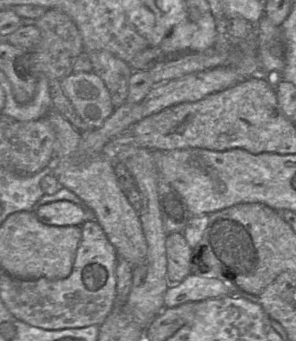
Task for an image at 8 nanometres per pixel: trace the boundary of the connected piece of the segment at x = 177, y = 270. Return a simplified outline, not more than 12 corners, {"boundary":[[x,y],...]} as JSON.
{"boundary":[[183,233],[165,241],[170,285],[191,273],[192,248]]}

